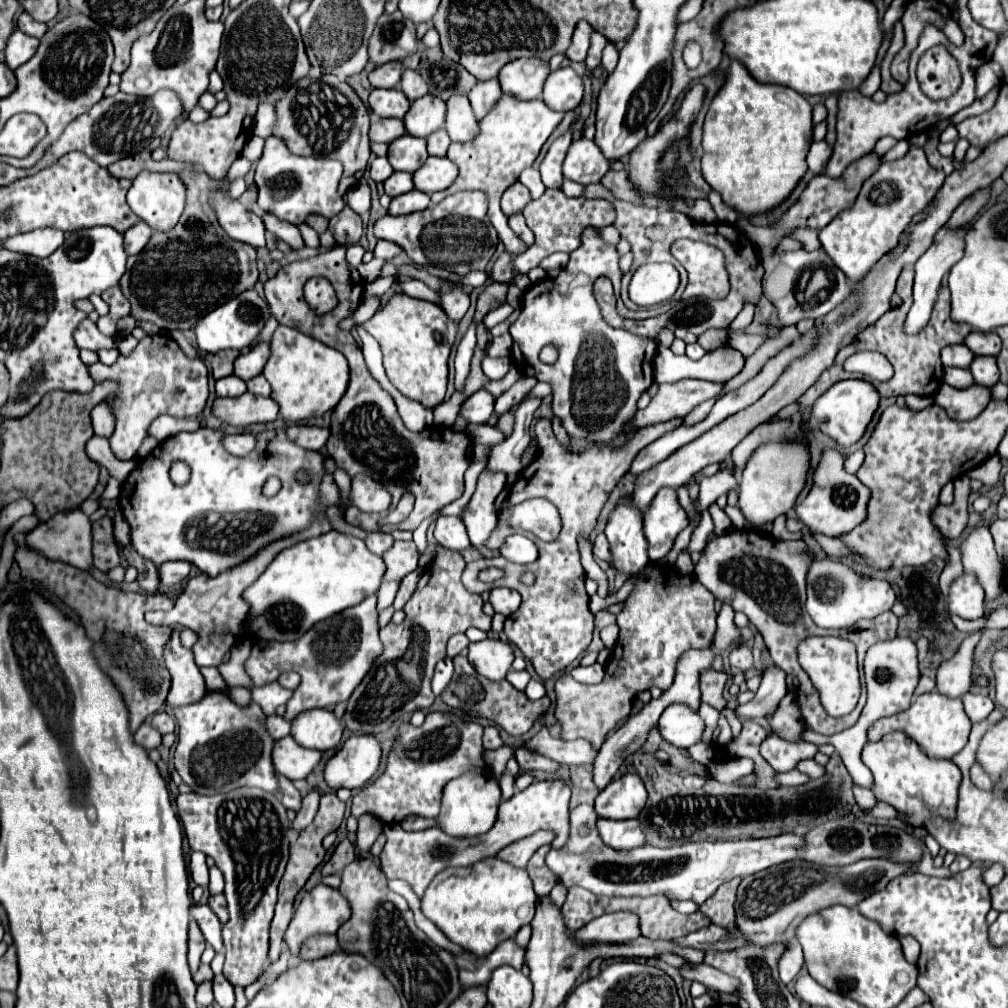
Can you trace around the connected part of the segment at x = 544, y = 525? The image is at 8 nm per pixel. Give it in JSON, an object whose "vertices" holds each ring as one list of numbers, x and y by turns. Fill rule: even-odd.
{"vertices":[[530,499,512,505,508,511,508,525,530,531,542,541,554,541,562,529,558,509,546,499]]}

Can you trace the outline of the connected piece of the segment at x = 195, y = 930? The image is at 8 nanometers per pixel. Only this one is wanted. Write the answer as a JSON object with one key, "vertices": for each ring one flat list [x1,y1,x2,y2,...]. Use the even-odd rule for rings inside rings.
{"vertices":[[192,919,190,921,190,933,188,933,188,963,190,963,190,971,196,973,198,965,200,965,200,955,204,951,204,935,198,927,198,923]]}

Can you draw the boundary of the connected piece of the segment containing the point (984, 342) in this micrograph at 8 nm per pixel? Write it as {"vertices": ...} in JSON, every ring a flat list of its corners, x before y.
{"vertices":[[972,331,964,339,964,345,974,353,974,355,998,355,1002,349,1002,341,996,333,980,333]]}

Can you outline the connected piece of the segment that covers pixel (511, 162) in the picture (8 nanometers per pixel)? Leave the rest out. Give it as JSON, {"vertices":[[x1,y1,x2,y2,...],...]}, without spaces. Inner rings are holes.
{"vertices":[[502,95,500,101,496,103,496,107,480,121,480,135,474,141,450,145,446,157,460,167,460,175,452,187,432,195,432,205,440,203,444,197,448,197,456,191,482,191,482,193,486,193,488,219,494,225,494,229,498,231,500,241,506,245,506,251,510,251,510,254,514,255,523,253,527,247,508,227,508,217,504,217,504,213,500,211,500,197,518,179,520,171,534,163,542,145,546,143,546,139,552,135,552,131,558,127,558,123,562,119,564,119,564,113,552,111,542,99,520,101,516,97]]}

